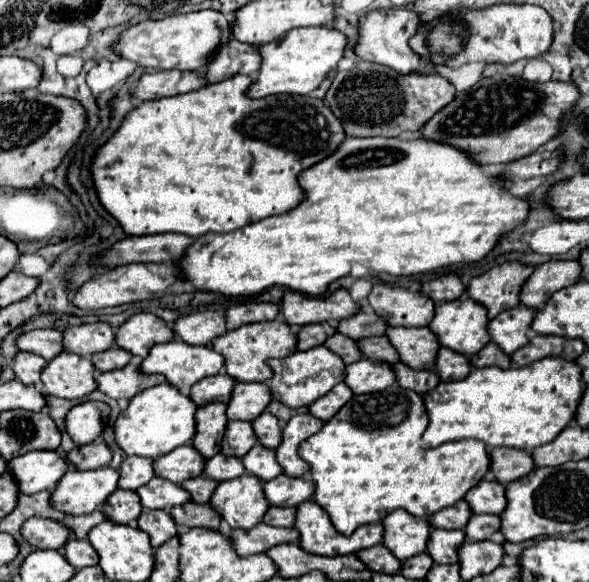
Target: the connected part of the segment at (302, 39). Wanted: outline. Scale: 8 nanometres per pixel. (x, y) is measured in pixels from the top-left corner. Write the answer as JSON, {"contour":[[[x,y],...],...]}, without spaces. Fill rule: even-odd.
{"contour":[[[304,27],[304,29],[288,31],[284,39],[276,39],[272,43],[260,45],[262,69],[260,69],[260,77],[252,83],[248,97],[260,99],[276,93],[308,95],[310,91],[320,87],[320,83],[328,77],[330,71],[338,69],[338,61],[344,57],[346,43],[348,43],[346,35],[334,27],[332,29]]]}

